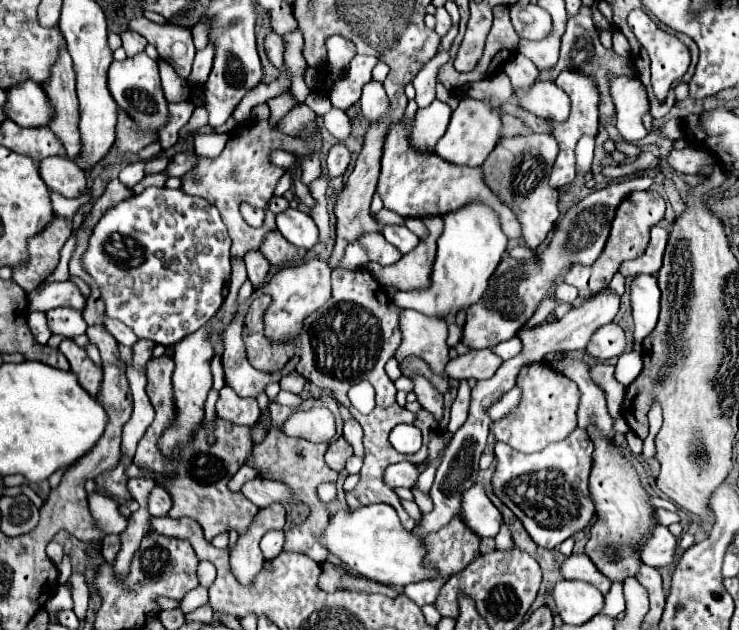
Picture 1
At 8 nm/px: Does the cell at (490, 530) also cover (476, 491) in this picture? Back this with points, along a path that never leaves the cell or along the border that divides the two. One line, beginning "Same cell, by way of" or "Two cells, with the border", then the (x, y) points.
Same cell, by way of (475, 511)

